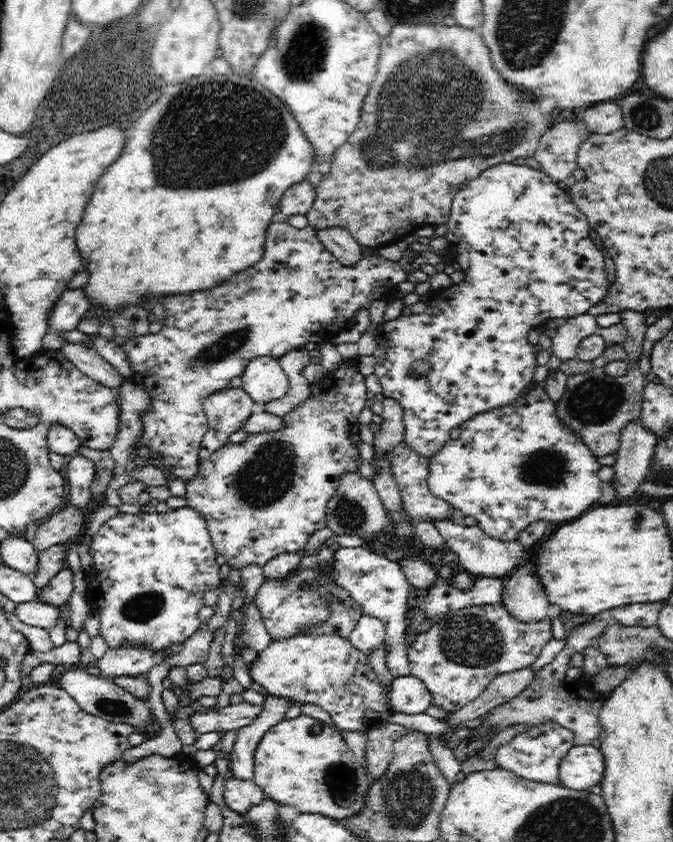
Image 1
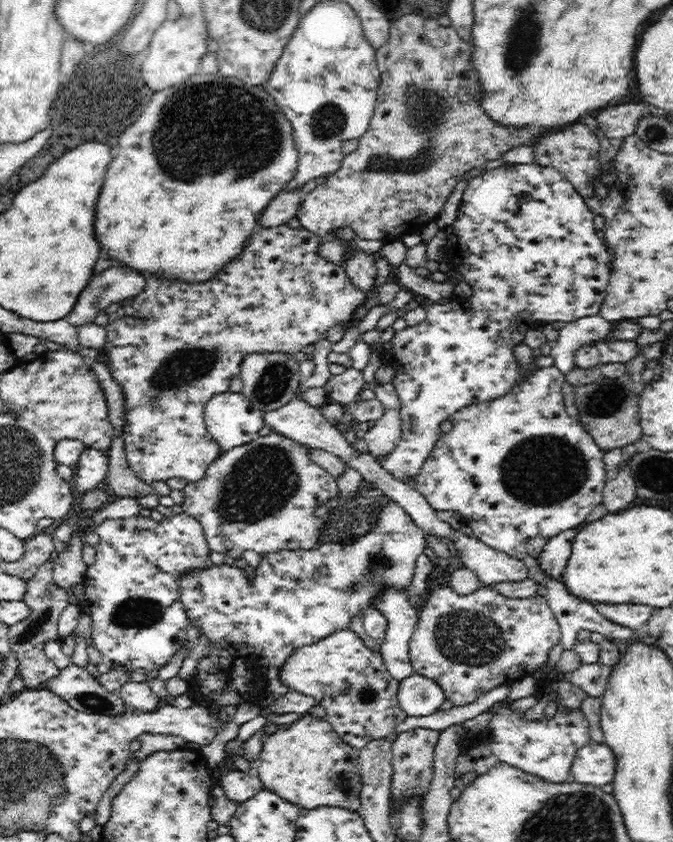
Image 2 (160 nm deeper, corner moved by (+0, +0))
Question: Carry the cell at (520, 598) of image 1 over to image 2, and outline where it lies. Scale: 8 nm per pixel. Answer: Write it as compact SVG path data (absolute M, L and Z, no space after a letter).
M568 529L552 538L548 538L542 552L536 556L536 561L540 563L544 575L552 579L560 579L561 570L568 562L570 546L573 537L576 536L577 529Z

